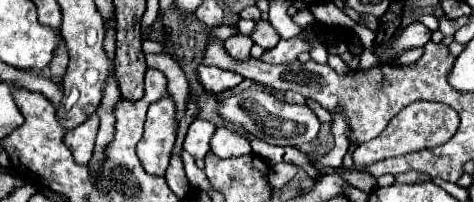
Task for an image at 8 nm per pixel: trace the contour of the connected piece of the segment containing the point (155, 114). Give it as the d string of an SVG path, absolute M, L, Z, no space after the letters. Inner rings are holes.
M167 92L149 106L145 134L143 140L139 140L137 144L137 156L145 172L151 176L163 176L169 166L177 130L175 114L175 102Z

